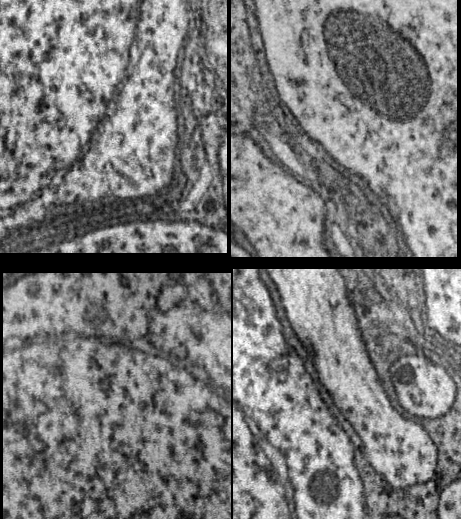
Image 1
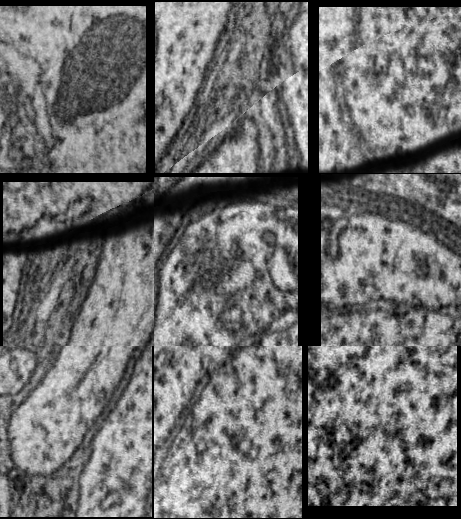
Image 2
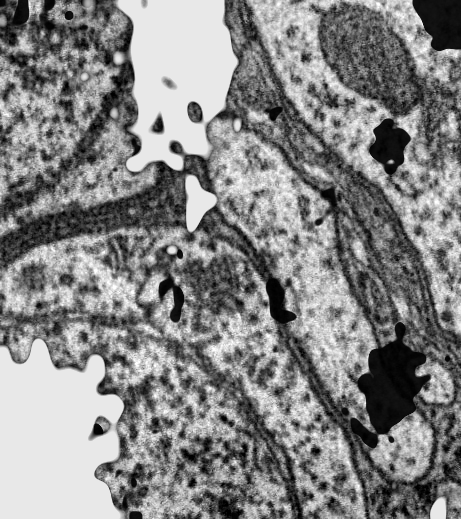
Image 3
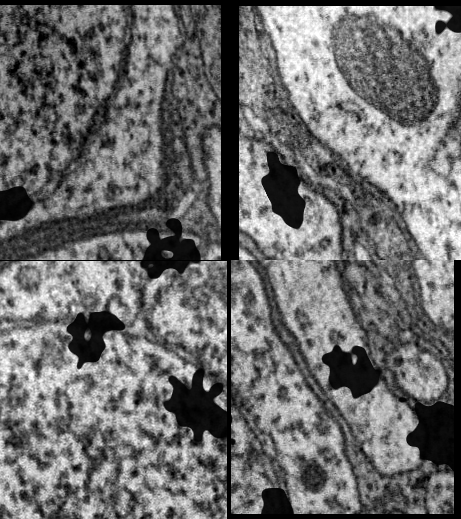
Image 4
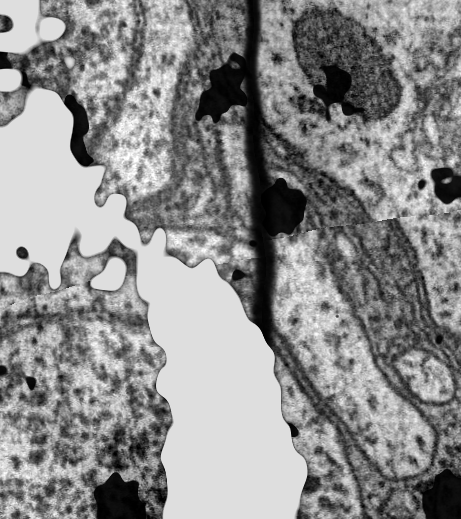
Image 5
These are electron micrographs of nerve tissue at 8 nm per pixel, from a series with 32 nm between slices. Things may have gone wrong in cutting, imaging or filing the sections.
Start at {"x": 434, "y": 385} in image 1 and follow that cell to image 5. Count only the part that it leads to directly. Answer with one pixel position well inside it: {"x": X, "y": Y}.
{"x": 428, "y": 378}

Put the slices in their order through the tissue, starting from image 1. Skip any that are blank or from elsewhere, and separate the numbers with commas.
1, 4, 5, 3, 2

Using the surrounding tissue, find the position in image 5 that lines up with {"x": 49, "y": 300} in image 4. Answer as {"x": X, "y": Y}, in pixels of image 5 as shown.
{"x": 72, "y": 297}

